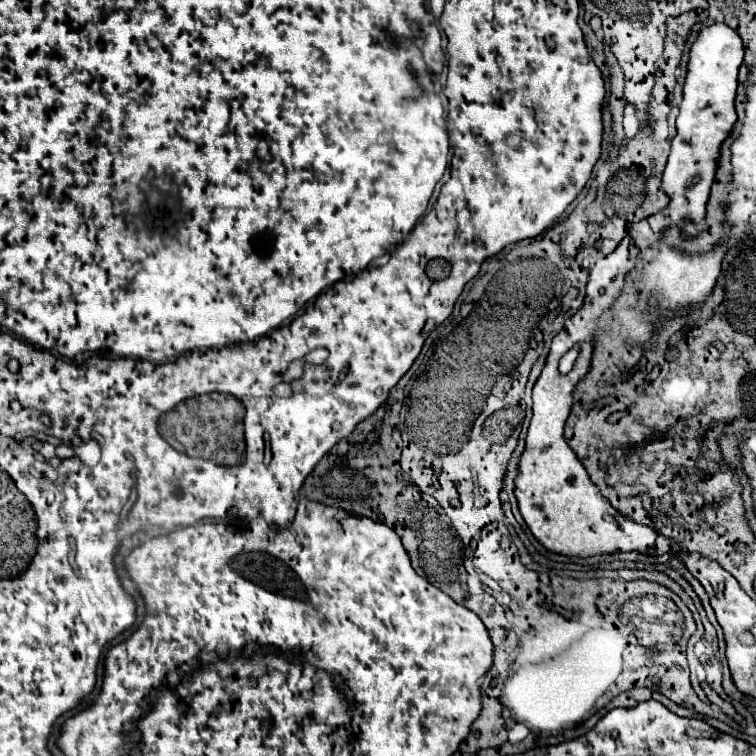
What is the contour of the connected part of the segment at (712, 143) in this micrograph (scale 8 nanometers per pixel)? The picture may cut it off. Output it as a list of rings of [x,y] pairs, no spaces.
[[[716,22],[712,26],[704,26],[692,48],[688,60],[686,82],[682,88],[682,102],[678,106],[676,118],[676,138],[672,140],[672,152],[662,176],[662,188],[670,198],[668,206],[658,214],[648,216],[646,220],[638,222],[622,240],[622,276],[626,276],[636,264],[640,250],[646,250],[660,232],[670,224],[684,224],[684,232],[694,236],[704,230],[704,212],[706,200],[710,194],[710,186],[714,180],[716,160],[720,144],[730,134],[736,122],[734,98],[738,86],[738,68],[744,60],[744,48],[740,36],[724,22]]]

